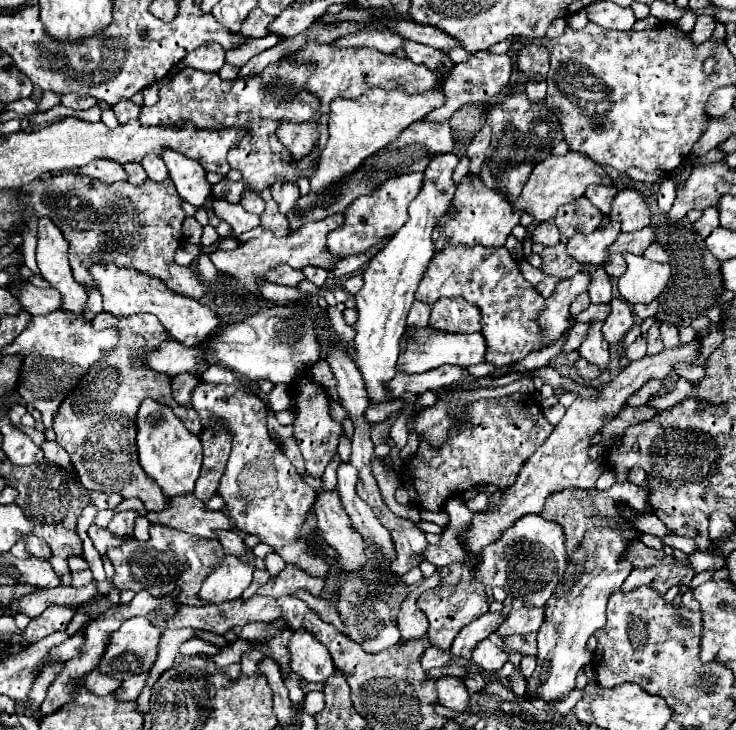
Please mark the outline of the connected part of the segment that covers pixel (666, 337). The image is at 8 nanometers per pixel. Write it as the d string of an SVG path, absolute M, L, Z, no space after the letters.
M662 322L660 324L660 336L662 336L662 342L666 348L674 348L676 344L680 344L678 340L678 328L670 322Z

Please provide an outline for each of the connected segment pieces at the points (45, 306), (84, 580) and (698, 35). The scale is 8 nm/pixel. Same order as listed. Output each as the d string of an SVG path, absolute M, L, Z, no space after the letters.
M22 284L14 290L14 296L20 300L22 308L26 308L34 316L46 316L48 312L60 310L60 292L54 288L42 290L32 284Z
M90 570L72 572L72 586L74 586L74 588L82 588L82 586L88 586L90 582L92 582L92 572L90 572Z
M698 16L696 26L690 32L690 38L692 38L692 42L702 44L702 42L706 42L712 36L712 30L714 30L714 20L710 16Z

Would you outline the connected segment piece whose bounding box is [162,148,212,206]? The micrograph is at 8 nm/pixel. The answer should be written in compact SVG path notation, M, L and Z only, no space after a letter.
M172 148L164 152L162 160L176 184L178 194L194 206L204 206L212 192L212 186L204 176L204 168L196 160L180 156L180 152L172 152Z

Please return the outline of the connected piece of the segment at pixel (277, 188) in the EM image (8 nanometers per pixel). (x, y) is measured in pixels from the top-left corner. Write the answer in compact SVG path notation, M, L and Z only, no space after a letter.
M276 182L276 184L272 184L272 198L278 202L280 212L288 214L290 210L296 208L296 202L300 198L300 190L298 190L296 184Z

